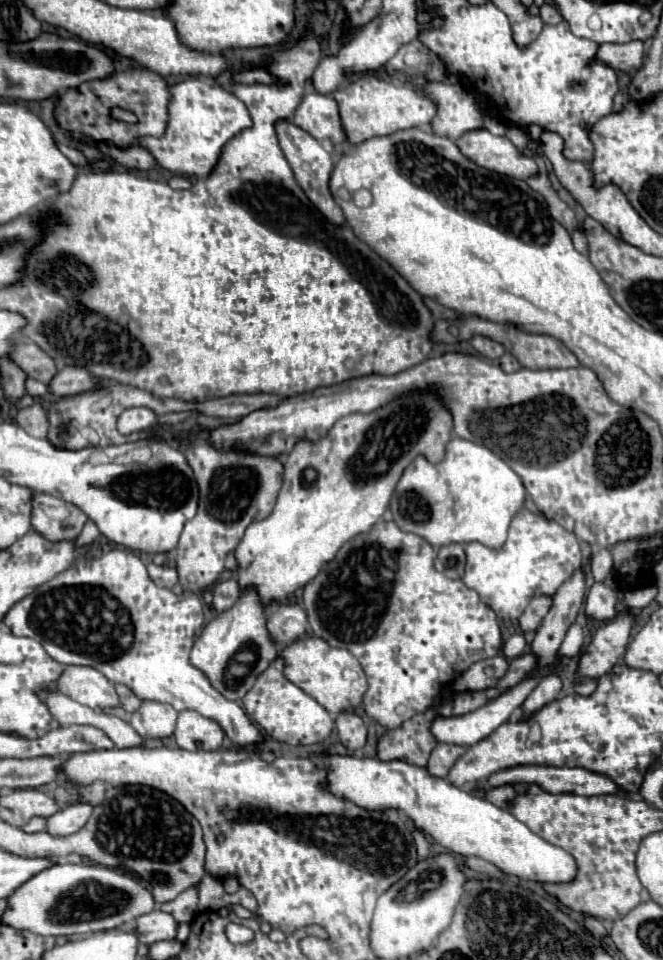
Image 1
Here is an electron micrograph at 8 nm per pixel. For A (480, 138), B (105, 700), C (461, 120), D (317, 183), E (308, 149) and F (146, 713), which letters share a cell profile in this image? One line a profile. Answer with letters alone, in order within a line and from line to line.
A
B
C
D E
F

